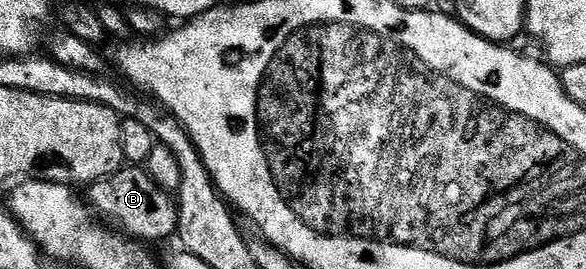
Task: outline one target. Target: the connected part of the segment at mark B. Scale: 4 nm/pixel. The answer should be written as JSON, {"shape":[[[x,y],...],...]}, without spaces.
{"shape":[[[123,167],[110,177],[101,177],[98,181],[93,182],[89,189],[89,204],[99,214],[102,212],[104,216],[111,217],[115,221],[113,222],[115,226],[123,225],[123,227],[118,227],[125,230],[131,238],[147,237],[153,243],[158,243],[163,238],[168,238],[176,233],[178,206],[175,198],[161,185],[156,184],[145,168]]]}

